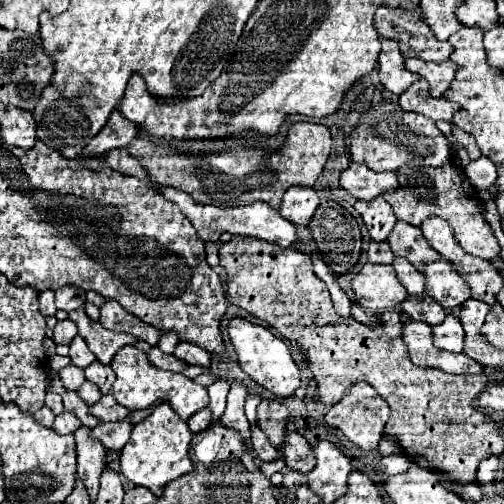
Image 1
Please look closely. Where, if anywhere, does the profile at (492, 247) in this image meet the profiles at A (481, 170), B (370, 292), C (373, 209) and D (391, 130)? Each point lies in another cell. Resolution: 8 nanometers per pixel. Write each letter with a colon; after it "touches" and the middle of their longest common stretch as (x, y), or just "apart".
A: touches (469, 180)
B: apart
C: touches (391, 207)
D: touches (422, 165)

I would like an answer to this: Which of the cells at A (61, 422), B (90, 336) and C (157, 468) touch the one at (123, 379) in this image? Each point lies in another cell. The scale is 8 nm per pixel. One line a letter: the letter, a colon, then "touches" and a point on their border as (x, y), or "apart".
A: apart
B: touches (118, 351)
C: touches (174, 411)

